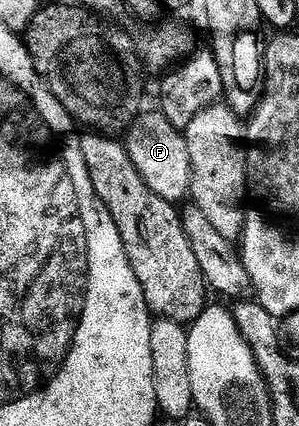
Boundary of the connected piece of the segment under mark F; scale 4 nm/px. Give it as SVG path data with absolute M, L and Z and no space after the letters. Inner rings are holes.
M159 109L140 112L126 130L123 144L145 184L155 195L172 204L178 204L190 190L192 164L186 136L177 130Z

